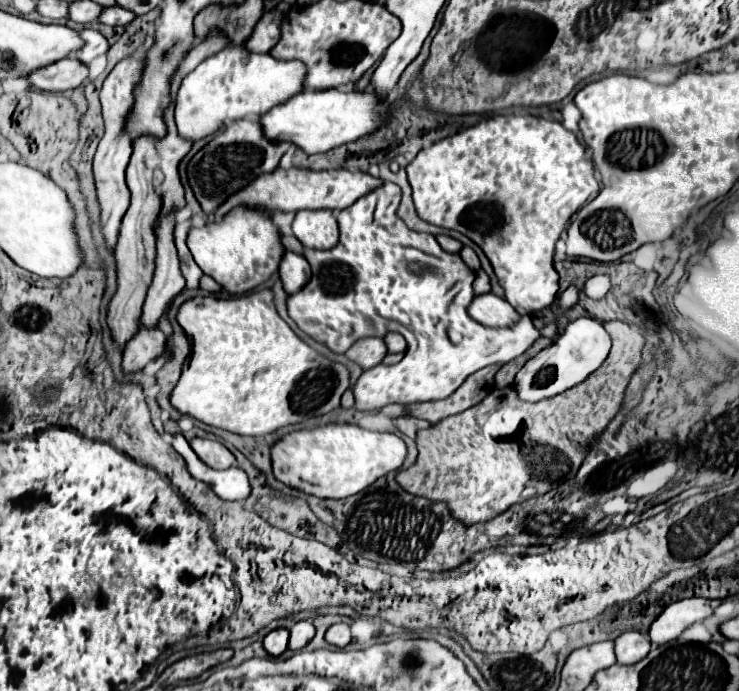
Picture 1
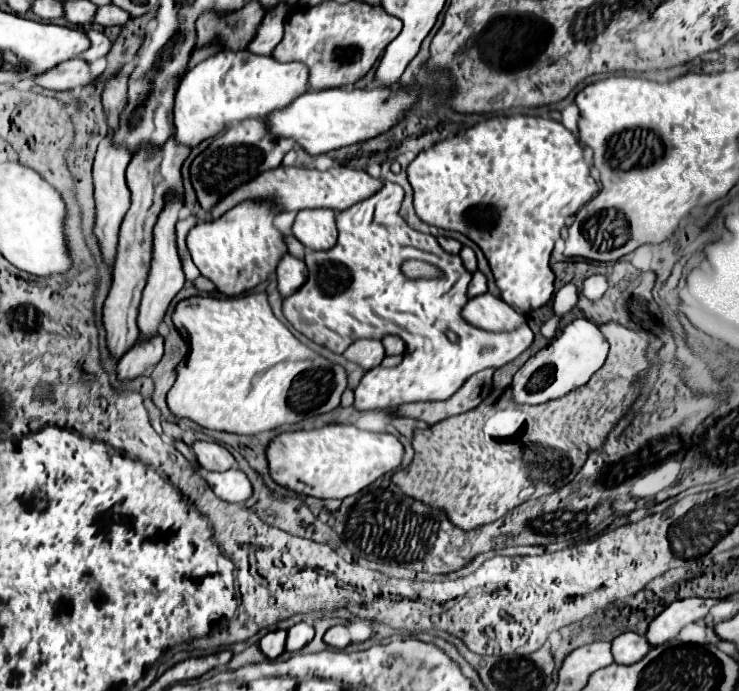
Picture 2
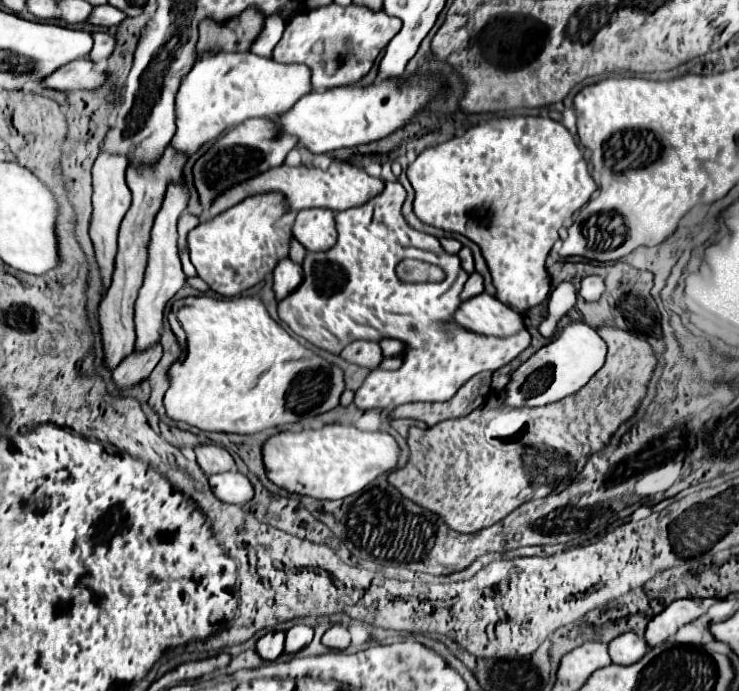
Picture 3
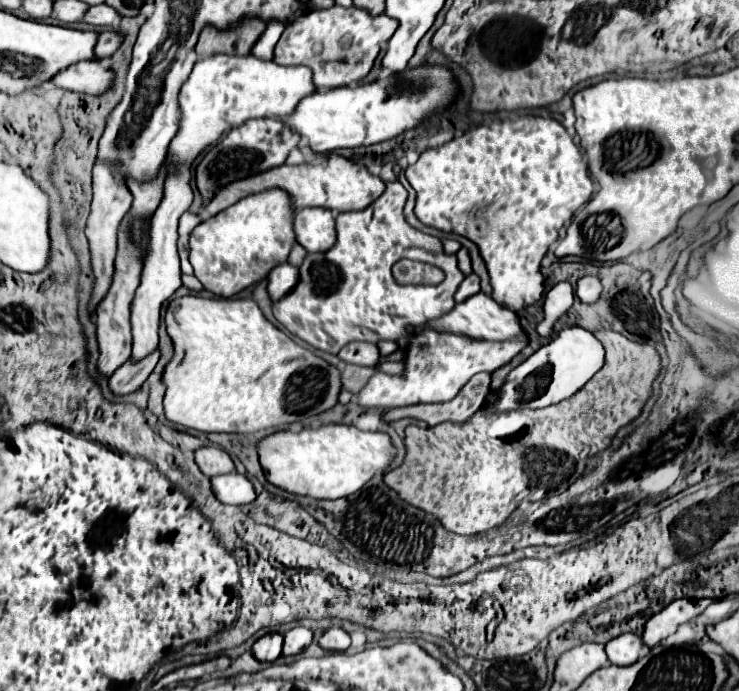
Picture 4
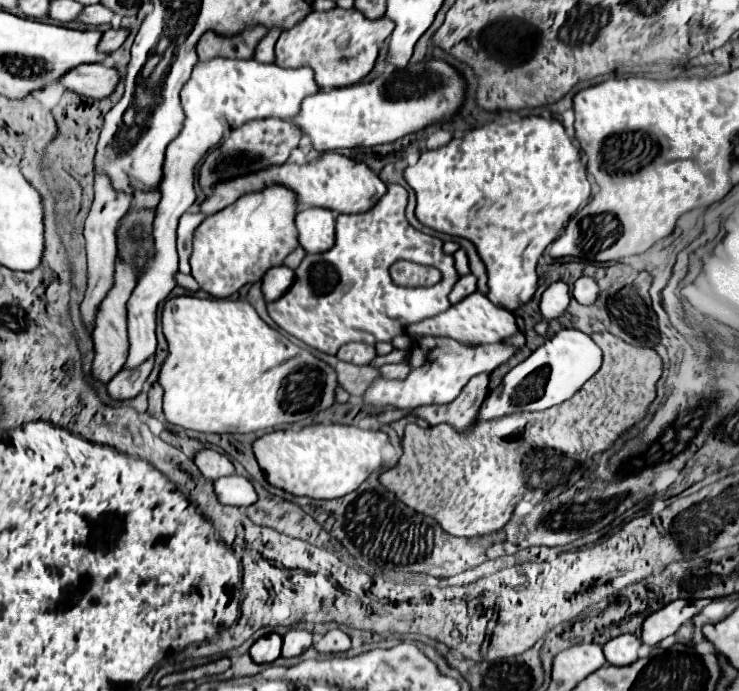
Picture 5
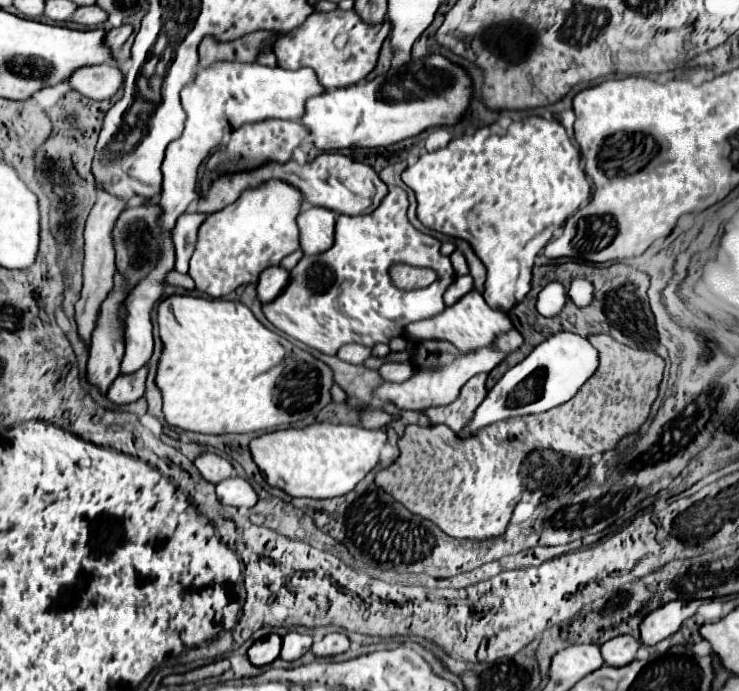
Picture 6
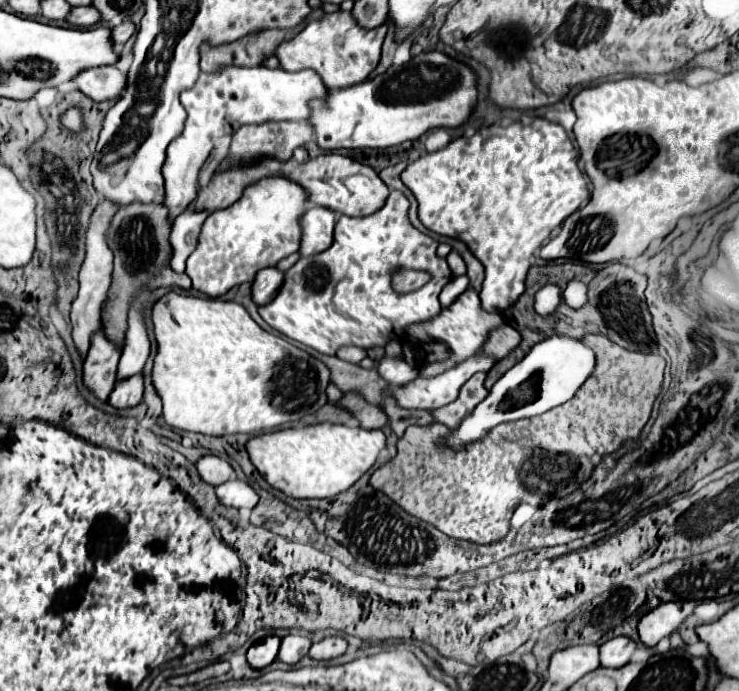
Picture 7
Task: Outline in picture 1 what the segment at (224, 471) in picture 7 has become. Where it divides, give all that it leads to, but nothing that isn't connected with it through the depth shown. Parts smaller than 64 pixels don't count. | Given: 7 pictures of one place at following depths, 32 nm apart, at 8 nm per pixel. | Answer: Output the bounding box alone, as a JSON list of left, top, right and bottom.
[190,438,236,470]

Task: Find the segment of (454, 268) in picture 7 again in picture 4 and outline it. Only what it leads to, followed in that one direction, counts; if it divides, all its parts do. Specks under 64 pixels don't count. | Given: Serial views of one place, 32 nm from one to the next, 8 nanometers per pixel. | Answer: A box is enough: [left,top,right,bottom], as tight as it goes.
[456,248,472,274]

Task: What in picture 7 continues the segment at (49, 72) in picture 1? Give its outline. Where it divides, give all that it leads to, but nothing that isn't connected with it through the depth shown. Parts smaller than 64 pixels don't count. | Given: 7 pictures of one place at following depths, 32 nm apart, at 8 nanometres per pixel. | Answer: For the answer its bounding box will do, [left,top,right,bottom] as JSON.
[76,66,128,102]

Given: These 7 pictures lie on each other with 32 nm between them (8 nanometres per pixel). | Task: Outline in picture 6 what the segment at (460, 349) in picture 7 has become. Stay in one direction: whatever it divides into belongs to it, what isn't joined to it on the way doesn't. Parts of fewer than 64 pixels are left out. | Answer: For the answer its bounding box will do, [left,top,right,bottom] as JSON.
[406,290,512,352]

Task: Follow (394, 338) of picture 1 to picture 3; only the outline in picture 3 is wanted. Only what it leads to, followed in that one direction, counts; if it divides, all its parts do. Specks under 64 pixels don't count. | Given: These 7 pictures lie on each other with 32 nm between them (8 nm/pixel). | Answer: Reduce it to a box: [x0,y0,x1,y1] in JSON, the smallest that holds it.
[378,338,404,358]

